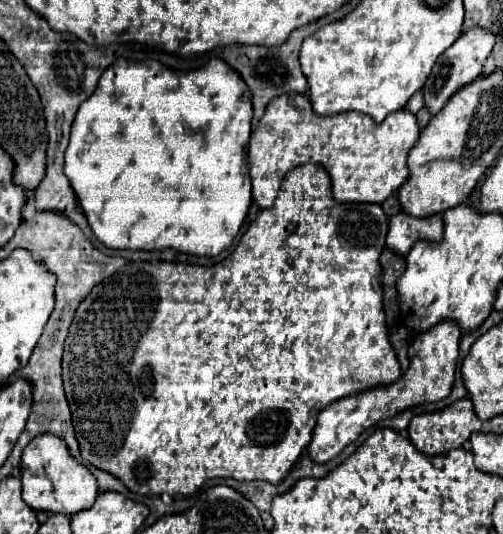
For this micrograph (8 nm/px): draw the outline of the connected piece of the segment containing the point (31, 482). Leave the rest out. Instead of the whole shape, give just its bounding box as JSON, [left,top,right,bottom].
[21,432,99,516]

